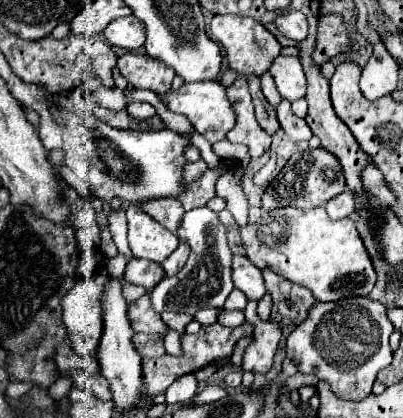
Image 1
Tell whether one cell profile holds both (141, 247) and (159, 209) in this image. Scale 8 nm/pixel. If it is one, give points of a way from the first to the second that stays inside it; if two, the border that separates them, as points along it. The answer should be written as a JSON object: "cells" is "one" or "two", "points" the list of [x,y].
{"cells":"two","points":[[139,205],[158,224],[175,233]]}

